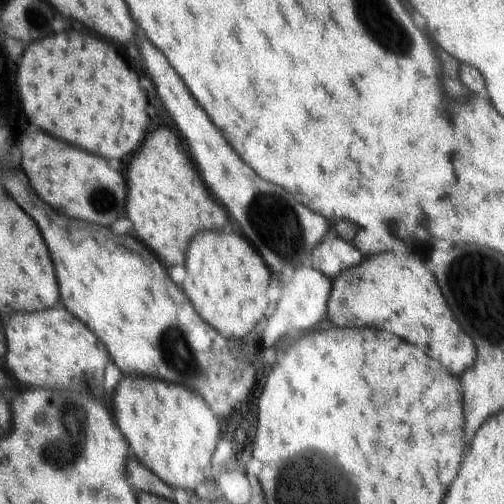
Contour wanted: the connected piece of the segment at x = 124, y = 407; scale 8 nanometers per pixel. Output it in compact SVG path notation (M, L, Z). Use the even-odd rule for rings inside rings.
M124 376L109 399L116 426L136 458L171 489L196 490L207 486L204 468L211 463L222 433L218 418L206 408L204 398L182 384L148 376Z

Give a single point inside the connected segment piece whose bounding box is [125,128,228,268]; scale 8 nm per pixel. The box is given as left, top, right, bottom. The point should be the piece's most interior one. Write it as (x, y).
(167, 201)

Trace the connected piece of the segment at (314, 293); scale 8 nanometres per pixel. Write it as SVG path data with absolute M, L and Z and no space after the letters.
M309 263L296 266L296 272L292 272L288 284L284 284L284 292L281 292L280 300L277 301L276 310L268 317L267 326L264 330L264 342L266 346L272 346L282 334L293 335L305 331L315 330L322 318L326 318L328 310L328 298L332 292L332 282L329 277Z

